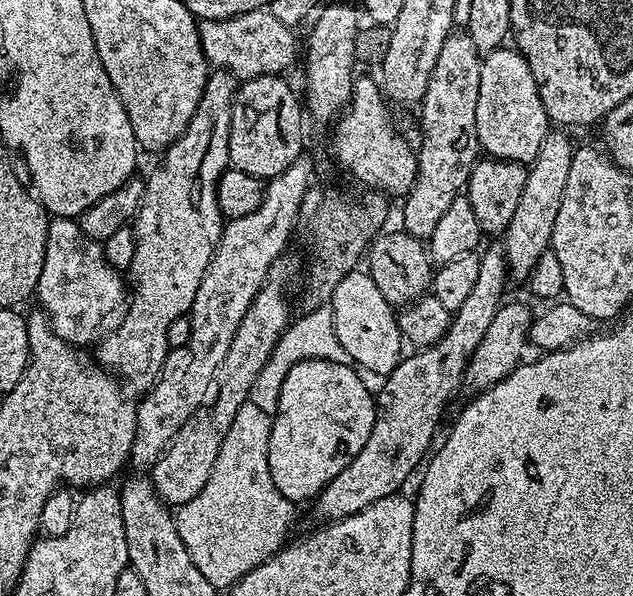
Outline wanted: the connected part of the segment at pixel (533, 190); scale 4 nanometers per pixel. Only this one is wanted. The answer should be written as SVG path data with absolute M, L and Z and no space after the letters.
M550 130L539 146L539 154L527 165L529 173L523 185L523 194L519 197L519 206L515 215L503 233L503 251L505 266L510 277L521 282L528 281L535 262L550 251L555 230L555 217L559 214L559 205L563 202L563 190L567 186L567 177L571 171L571 158L575 144L569 141L565 130Z

